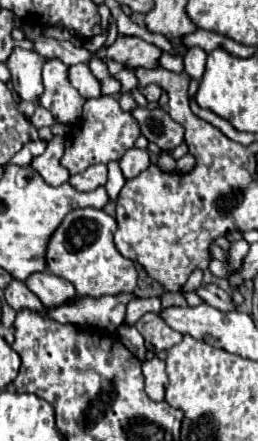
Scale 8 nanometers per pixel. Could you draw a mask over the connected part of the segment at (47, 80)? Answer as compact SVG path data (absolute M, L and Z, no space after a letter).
M48 60L42 68L44 94L38 104L56 116L56 122L78 122L84 106L84 98L68 82L68 66L60 60Z

